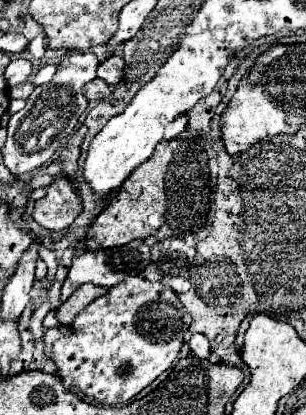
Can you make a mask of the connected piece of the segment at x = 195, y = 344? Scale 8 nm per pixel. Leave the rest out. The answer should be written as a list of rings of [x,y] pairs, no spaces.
[[[194,333],[190,339],[188,339],[188,345],[192,349],[192,353],[200,359],[206,359],[210,355],[210,343],[208,339],[202,335],[202,333]]]

